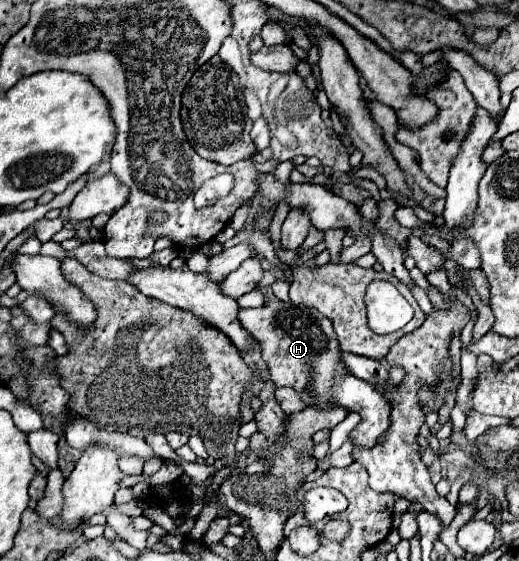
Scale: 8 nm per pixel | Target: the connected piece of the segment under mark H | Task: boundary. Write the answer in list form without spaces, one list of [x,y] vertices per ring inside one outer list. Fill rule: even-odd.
[[[274,299],[258,309],[238,309],[242,327],[260,341],[262,357],[276,385],[294,387],[308,405],[334,403],[330,385],[334,375],[348,373],[340,363],[340,347],[332,323],[312,307],[296,307],[290,301]]]

